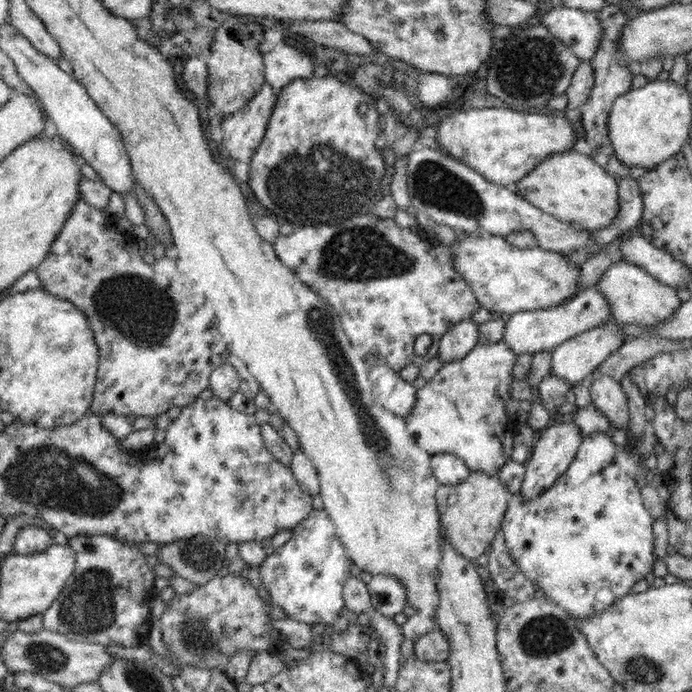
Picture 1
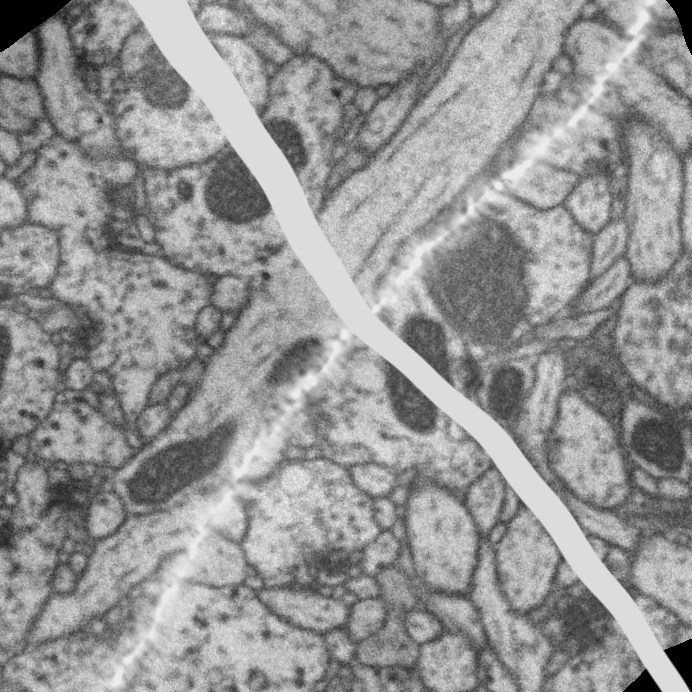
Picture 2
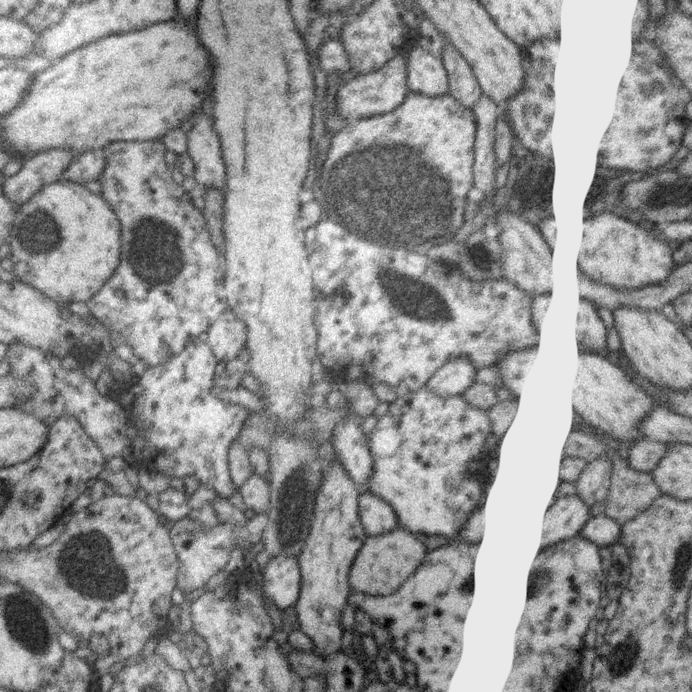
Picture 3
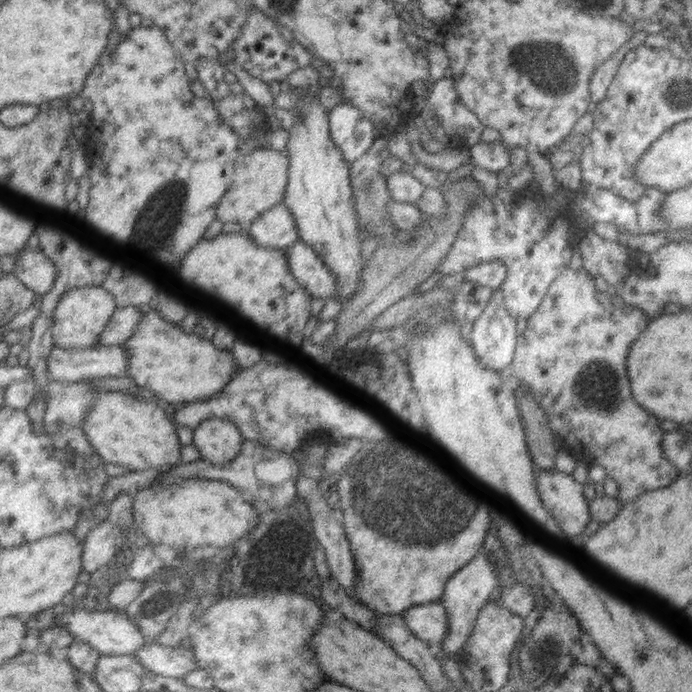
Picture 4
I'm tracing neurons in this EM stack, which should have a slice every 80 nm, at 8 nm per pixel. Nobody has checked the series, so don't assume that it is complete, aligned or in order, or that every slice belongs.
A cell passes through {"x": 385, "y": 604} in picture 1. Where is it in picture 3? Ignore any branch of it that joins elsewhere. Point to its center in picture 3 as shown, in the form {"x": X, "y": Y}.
{"x": 281, "y": 581}

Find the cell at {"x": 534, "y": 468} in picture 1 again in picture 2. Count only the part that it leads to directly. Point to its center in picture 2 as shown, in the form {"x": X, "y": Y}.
{"x": 305, "y": 607}

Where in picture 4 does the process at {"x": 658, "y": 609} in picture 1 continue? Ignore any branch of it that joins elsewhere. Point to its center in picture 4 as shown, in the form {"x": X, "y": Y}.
{"x": 43, "y": 42}

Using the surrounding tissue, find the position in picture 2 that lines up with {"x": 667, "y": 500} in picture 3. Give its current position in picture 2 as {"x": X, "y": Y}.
{"x": 414, "y": 681}

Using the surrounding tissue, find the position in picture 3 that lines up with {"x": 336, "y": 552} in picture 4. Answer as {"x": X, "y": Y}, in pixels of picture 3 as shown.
{"x": 490, "y": 168}

